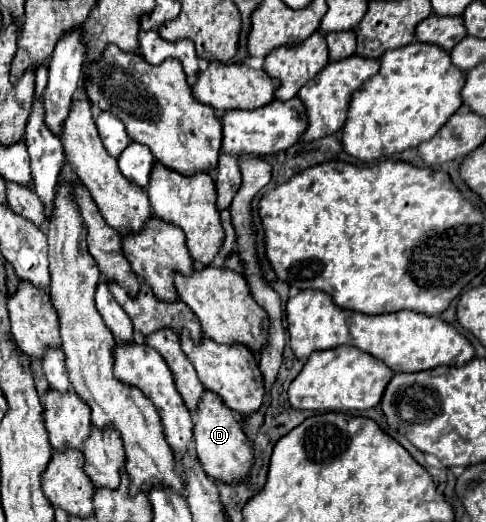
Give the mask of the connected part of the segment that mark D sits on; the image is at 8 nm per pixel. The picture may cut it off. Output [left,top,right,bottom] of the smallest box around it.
[193,392,253,484]

